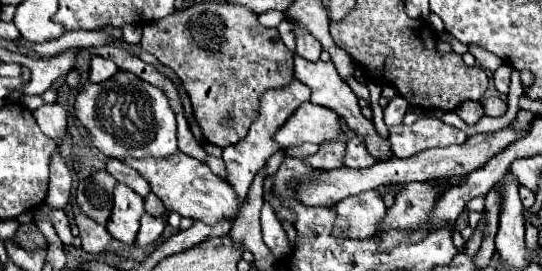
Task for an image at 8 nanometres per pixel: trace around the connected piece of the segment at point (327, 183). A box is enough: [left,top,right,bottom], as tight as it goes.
[300,129,518,207]

